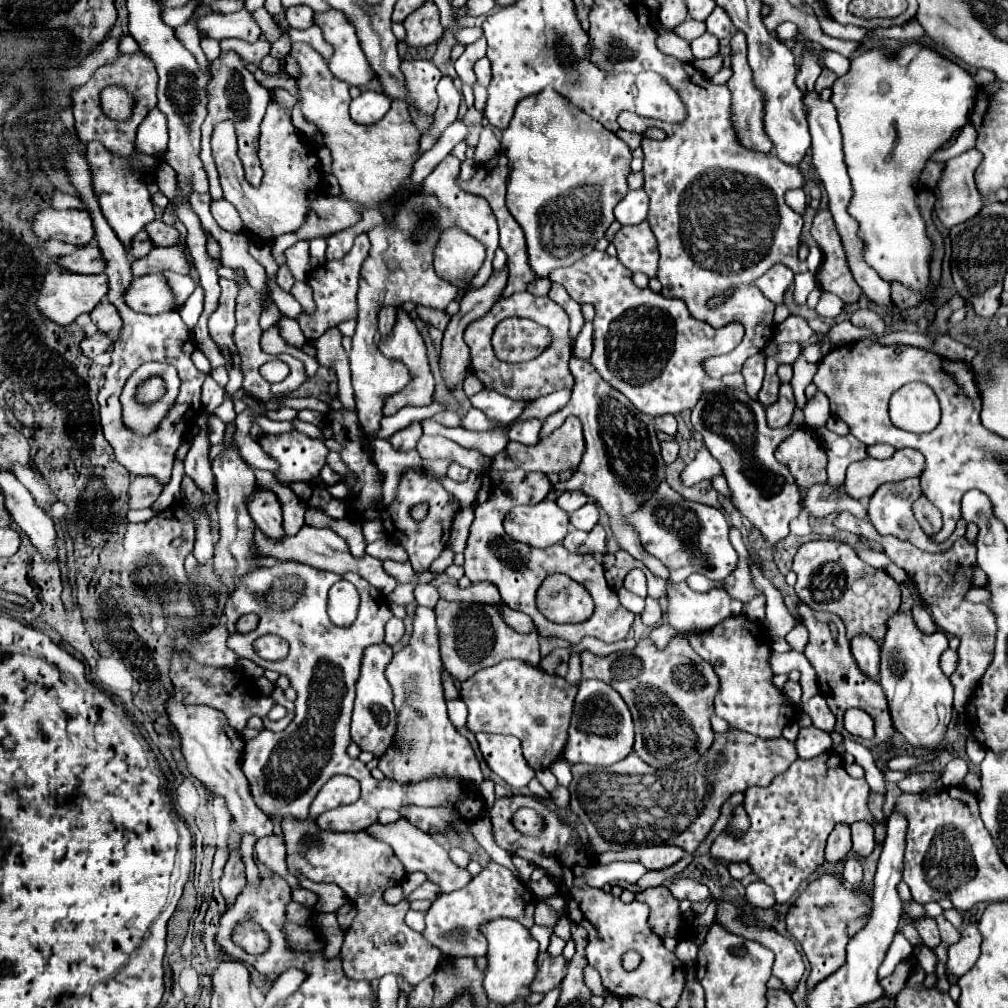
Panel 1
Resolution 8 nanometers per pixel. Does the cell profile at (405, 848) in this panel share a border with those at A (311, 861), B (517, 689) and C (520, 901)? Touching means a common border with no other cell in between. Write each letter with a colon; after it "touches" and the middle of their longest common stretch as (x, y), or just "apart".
A: touches (391, 849)
B: apart
C: touches (458, 889)

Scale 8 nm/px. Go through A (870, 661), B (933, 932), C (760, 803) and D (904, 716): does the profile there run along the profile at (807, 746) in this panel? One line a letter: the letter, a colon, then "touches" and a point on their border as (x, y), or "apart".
A: apart
B: apart
C: touches (814, 757)
D: apart

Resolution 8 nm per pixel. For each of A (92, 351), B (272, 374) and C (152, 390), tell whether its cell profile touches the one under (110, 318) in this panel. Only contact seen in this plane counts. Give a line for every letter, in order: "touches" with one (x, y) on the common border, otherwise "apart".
A: touches (105, 331)
B: apart
C: apart

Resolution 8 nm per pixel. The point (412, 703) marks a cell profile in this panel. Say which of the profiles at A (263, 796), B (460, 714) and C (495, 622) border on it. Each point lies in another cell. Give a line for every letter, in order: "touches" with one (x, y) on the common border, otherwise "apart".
A: touches (449, 777)
B: touches (448, 716)
C: touches (437, 637)

